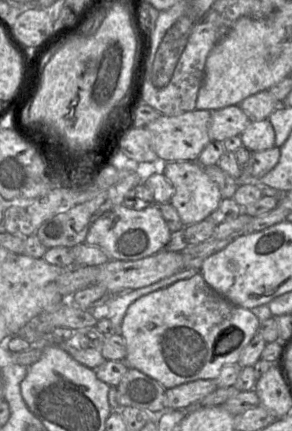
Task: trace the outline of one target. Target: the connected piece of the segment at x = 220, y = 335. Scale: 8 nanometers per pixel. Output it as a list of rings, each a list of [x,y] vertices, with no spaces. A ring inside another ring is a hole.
[[[198,272],[191,278],[176,281],[165,288],[158,289],[140,297],[128,307],[120,327],[120,334],[123,336],[126,343],[126,357],[124,361],[129,368],[137,369],[147,376],[155,379],[165,389],[173,388],[180,384],[195,380],[215,379],[219,375],[223,366],[237,363],[239,361],[242,350],[247,346],[247,344],[258,331],[259,323],[260,321],[250,309],[232,304],[222,295],[214,291],[205,282],[201,273]]]

